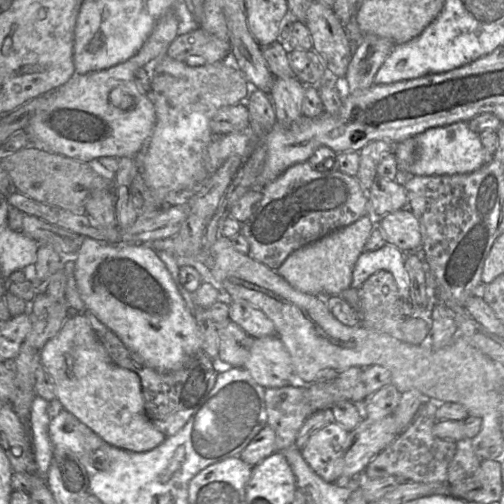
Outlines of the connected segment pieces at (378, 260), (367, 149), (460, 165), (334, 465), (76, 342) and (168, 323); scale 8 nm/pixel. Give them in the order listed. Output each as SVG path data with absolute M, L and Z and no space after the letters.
M386 244L376 251L363 251L358 257L352 274L350 288L359 288L372 274L387 271L396 282L402 300L410 300L409 276L405 269L405 254L396 246Z
M386 140L368 143L360 151L360 165L355 178L368 193L376 175L378 164L383 156L394 151L395 144Z
M456 122L448 126L430 128L415 137L420 147L420 155L410 167L410 175L465 174L479 169L491 159L480 142L479 134L473 132L467 122Z
M331 421L310 436L304 447L300 450L307 464L325 482L335 483L342 476L348 433L341 425Z
M84 314L70 315L65 320L57 334L42 349L41 364L52 377L56 387L56 399L64 409L106 444L133 452L147 452L164 442L166 436L146 415L140 377L133 371L117 366L111 360Z
M82 236L82 244L75 261L75 279L80 296L85 303L86 309L95 313L98 319L112 330L120 340L134 353L138 354L152 368L159 372L173 372L181 369L192 355L202 349L202 337L198 327L195 314L187 306L176 283L164 262L160 259L157 252L150 244L126 244L112 245L106 242L100 242L88 236Z

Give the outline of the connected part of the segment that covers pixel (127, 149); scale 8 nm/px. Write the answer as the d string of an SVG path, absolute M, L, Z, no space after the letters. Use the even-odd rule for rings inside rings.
M170 9L157 20L146 42L132 58L109 69L82 75L75 74L65 84L49 93L43 94L47 95L44 104L35 112L25 128L30 144L85 163L93 162L104 156L117 159L140 156L153 133L156 124L156 114L152 98L147 93L142 92L136 84L135 72L139 68L149 67L149 63L155 58L164 56L168 46L177 36L178 18L174 9ZM116 87L120 87L133 97L134 105L132 108L121 110L111 103L110 92Z

